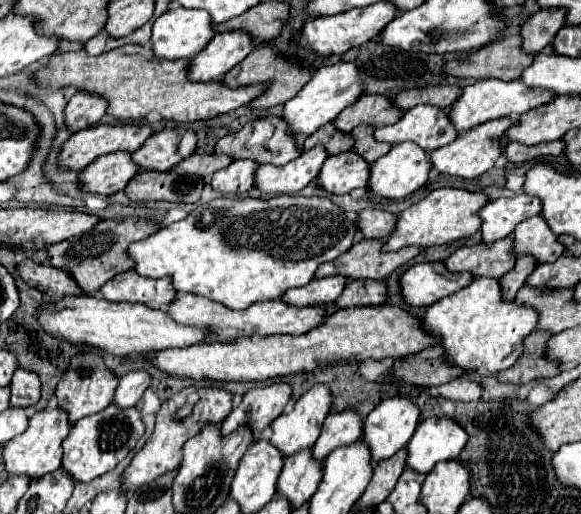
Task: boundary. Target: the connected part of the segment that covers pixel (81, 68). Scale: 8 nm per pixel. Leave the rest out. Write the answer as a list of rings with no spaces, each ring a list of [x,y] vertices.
[[[125,44],[111,52],[91,56],[85,50],[79,52],[65,52],[53,54],[51,62],[37,70],[35,76],[39,84],[47,88],[61,88],[61,86],[75,86],[79,90],[95,92],[109,100],[107,114],[121,120],[121,122],[135,122],[143,120],[149,112],[159,112],[165,120],[175,122],[197,122],[215,118],[219,114],[231,112],[239,106],[253,102],[263,90],[267,90],[267,82],[259,86],[241,86],[241,88],[227,88],[221,80],[211,82],[195,82],[187,78],[189,62],[185,58],[179,60],[163,60],[155,58],[151,48]]]

